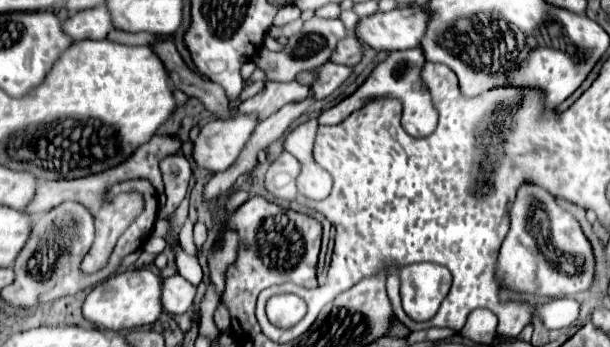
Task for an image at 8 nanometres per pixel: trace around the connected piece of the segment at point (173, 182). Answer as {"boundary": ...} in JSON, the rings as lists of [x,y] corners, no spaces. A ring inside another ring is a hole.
{"boundary":[[[172,155],[160,161],[160,171],[162,171],[164,187],[166,187],[166,197],[168,197],[166,205],[160,209],[160,217],[164,217],[164,215],[172,215],[176,207],[180,205],[180,201],[184,199],[188,181],[192,177],[192,167],[188,157]]]}

